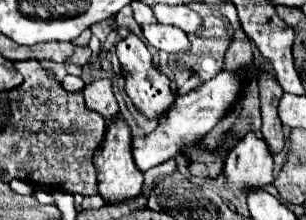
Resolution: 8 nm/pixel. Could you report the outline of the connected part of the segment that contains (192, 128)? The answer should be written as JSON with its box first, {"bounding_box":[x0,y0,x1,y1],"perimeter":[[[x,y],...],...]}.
{"bounding_box":[132,71,244,171],"perimeter":[[[220,71],[214,79],[202,83],[198,89],[192,89],[190,93],[178,97],[174,107],[160,121],[154,133],[132,141],[132,155],[136,167],[140,171],[148,171],[150,167],[156,167],[178,155],[184,143],[196,141],[200,135],[212,131],[212,127],[222,119],[222,115],[228,115],[228,107],[232,107],[232,103],[240,99],[240,87],[244,87],[244,79],[240,79],[240,75],[232,75],[230,71]]]}

